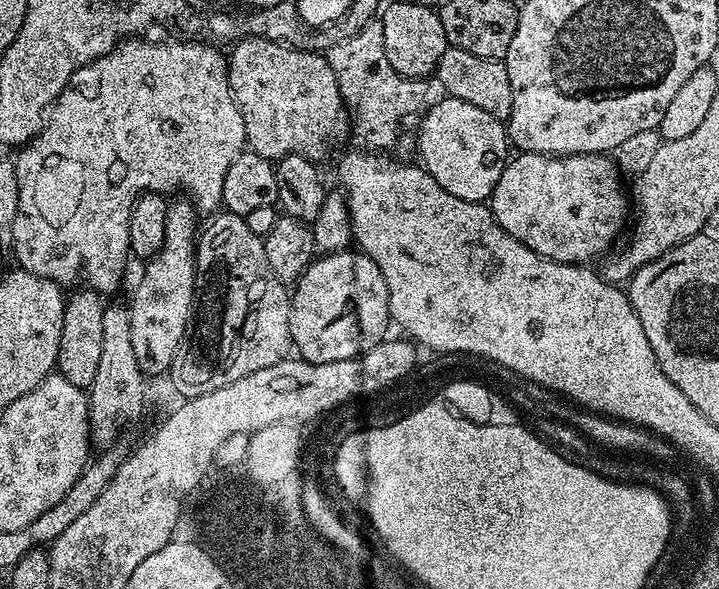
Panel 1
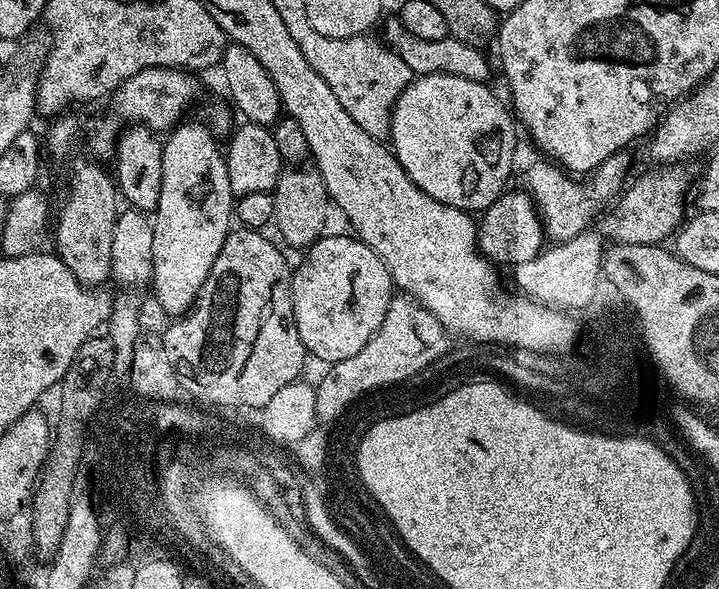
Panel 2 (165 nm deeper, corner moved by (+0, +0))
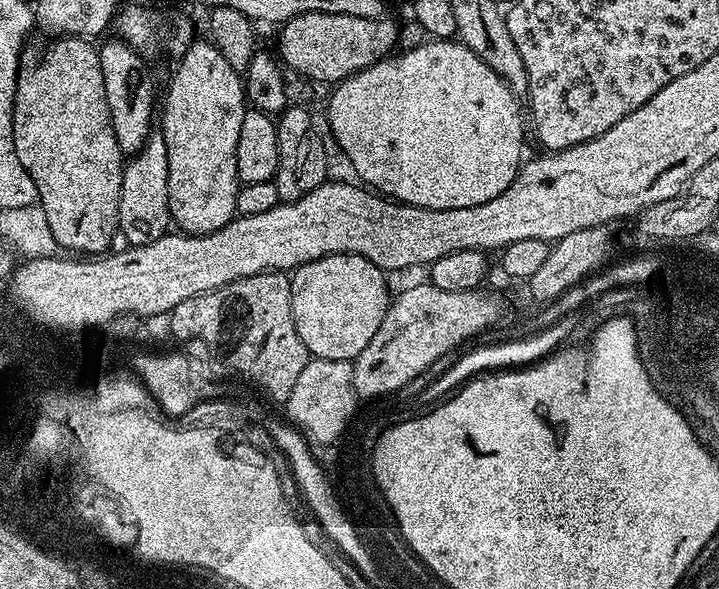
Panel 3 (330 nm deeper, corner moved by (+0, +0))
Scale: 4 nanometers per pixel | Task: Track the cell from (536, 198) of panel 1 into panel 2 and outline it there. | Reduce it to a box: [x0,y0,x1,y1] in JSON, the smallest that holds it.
[476,191,546,266]

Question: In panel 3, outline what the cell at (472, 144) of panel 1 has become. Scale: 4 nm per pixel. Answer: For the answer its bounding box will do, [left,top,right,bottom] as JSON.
[328,38,524,210]

